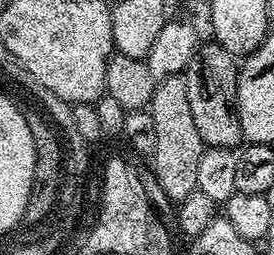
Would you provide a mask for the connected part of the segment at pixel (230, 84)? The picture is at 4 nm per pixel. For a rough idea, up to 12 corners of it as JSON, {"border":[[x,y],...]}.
{"border":[[200,44],[185,91],[204,146],[243,141],[235,106],[239,65]]}

